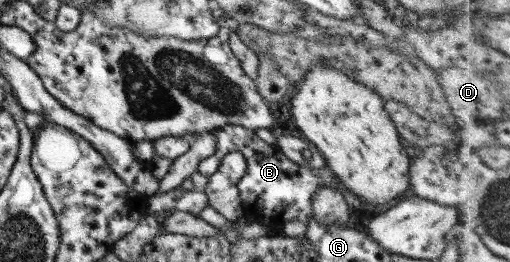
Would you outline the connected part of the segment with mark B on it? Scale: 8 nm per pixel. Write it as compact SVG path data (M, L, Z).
M223 125L212 130L217 137L212 155L198 162L197 171L205 178L210 177L219 166L220 160L230 152L240 152L245 159L244 175L238 180L238 197L241 204L241 213L250 222L269 227L278 232L283 223L293 219L305 225L313 217L310 201L318 186L329 187L343 196L353 195L337 180L332 170L326 165L320 169L305 168L290 161L276 145L266 144L260 140L252 129L240 125Z

